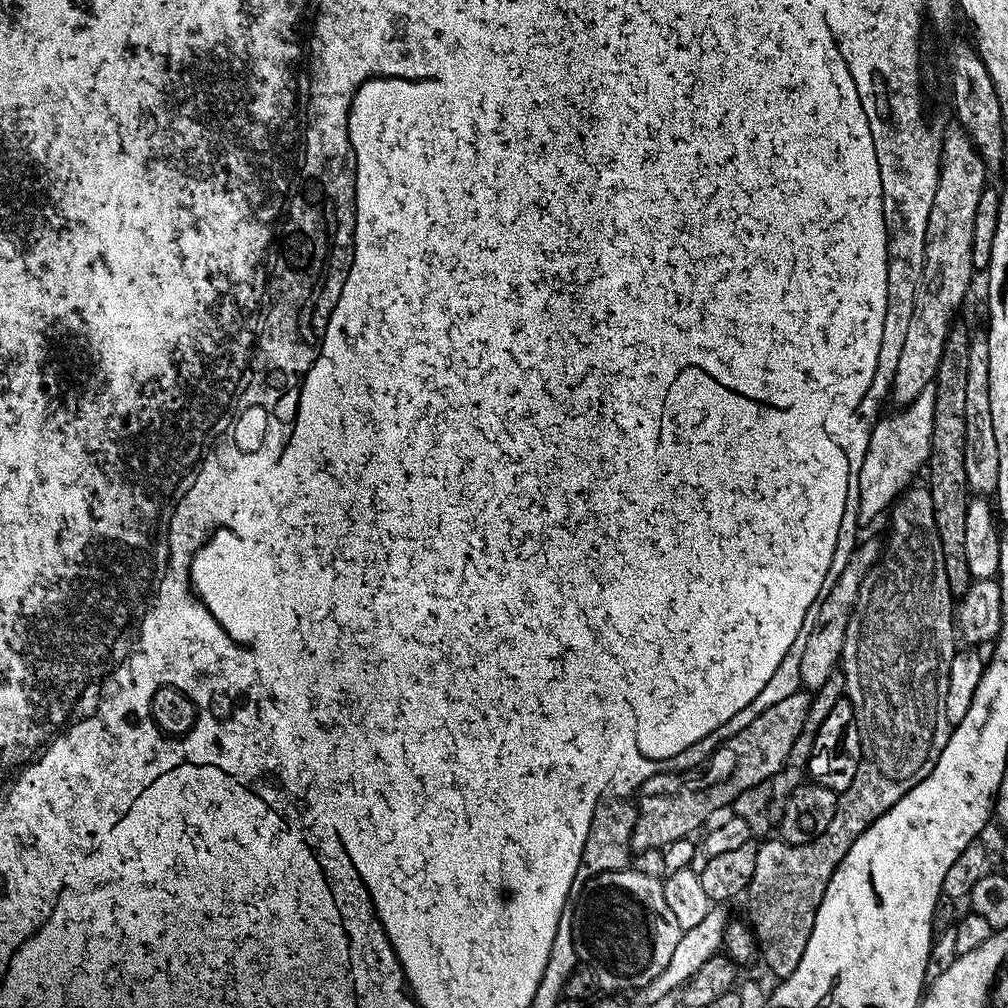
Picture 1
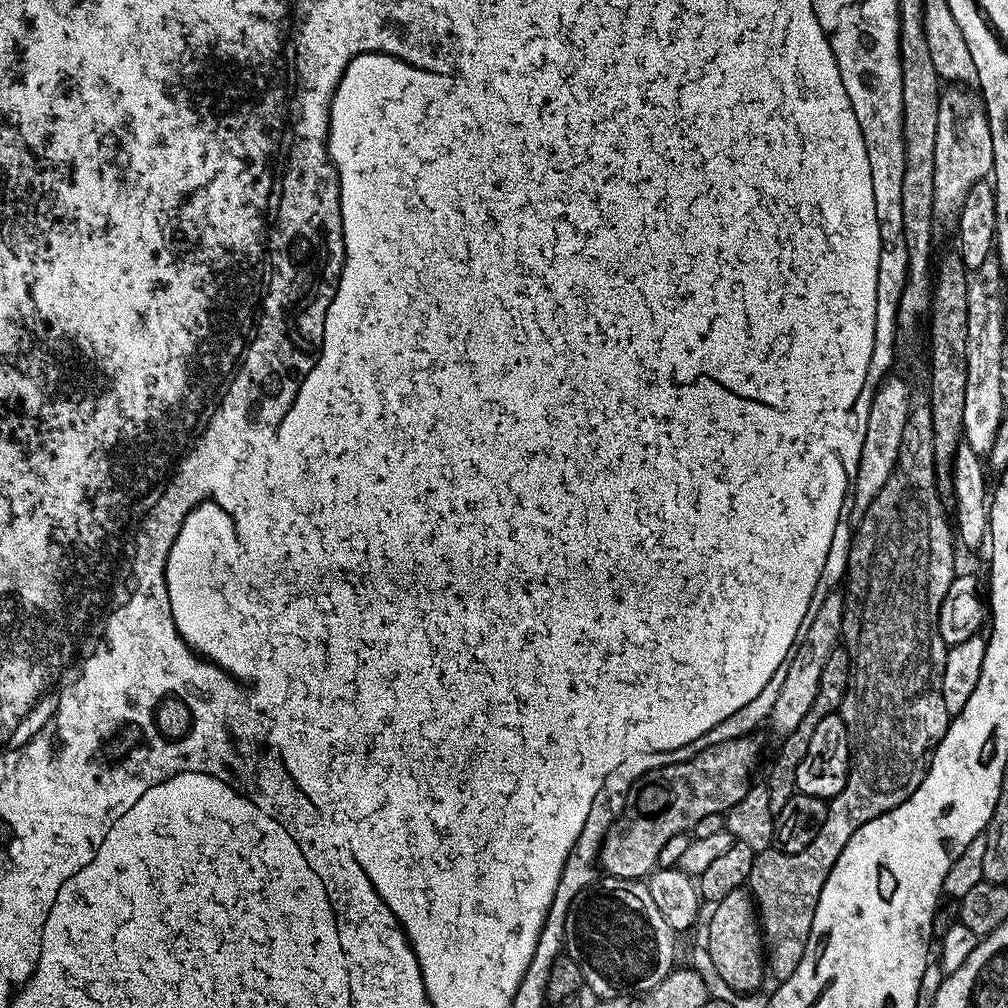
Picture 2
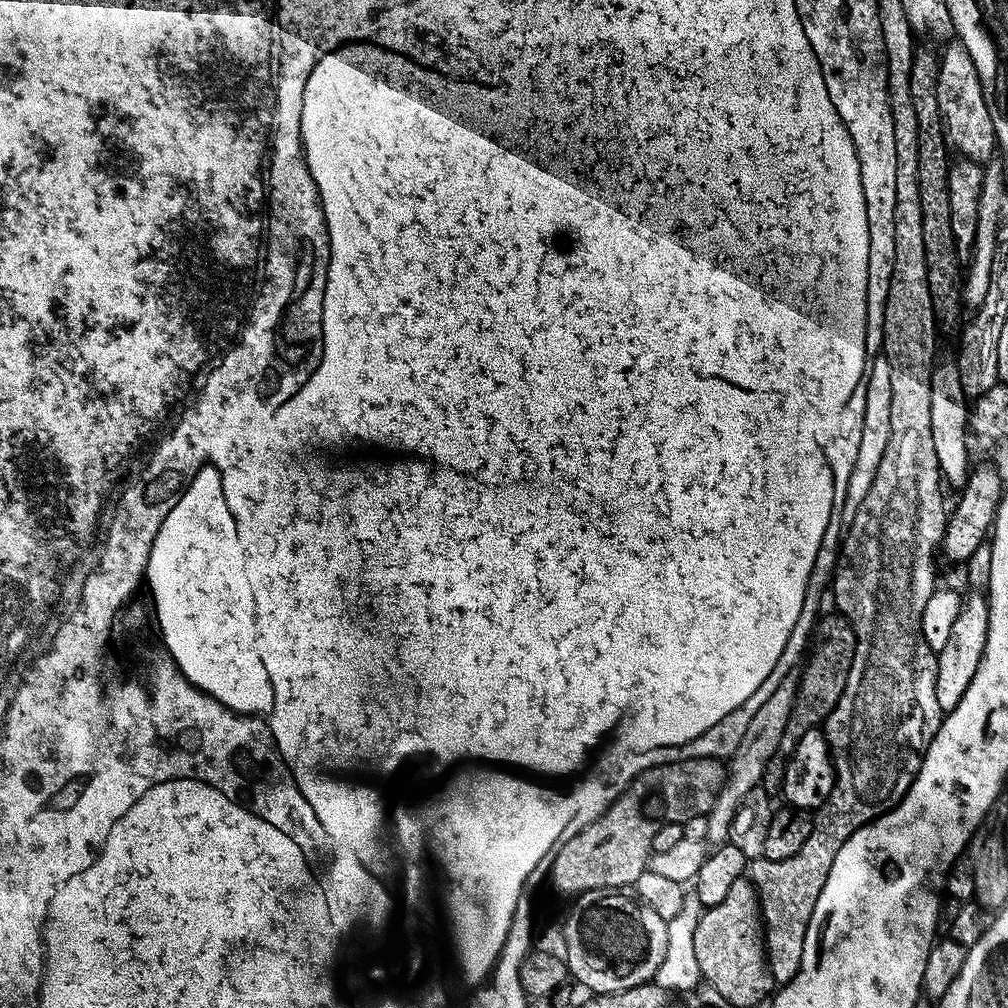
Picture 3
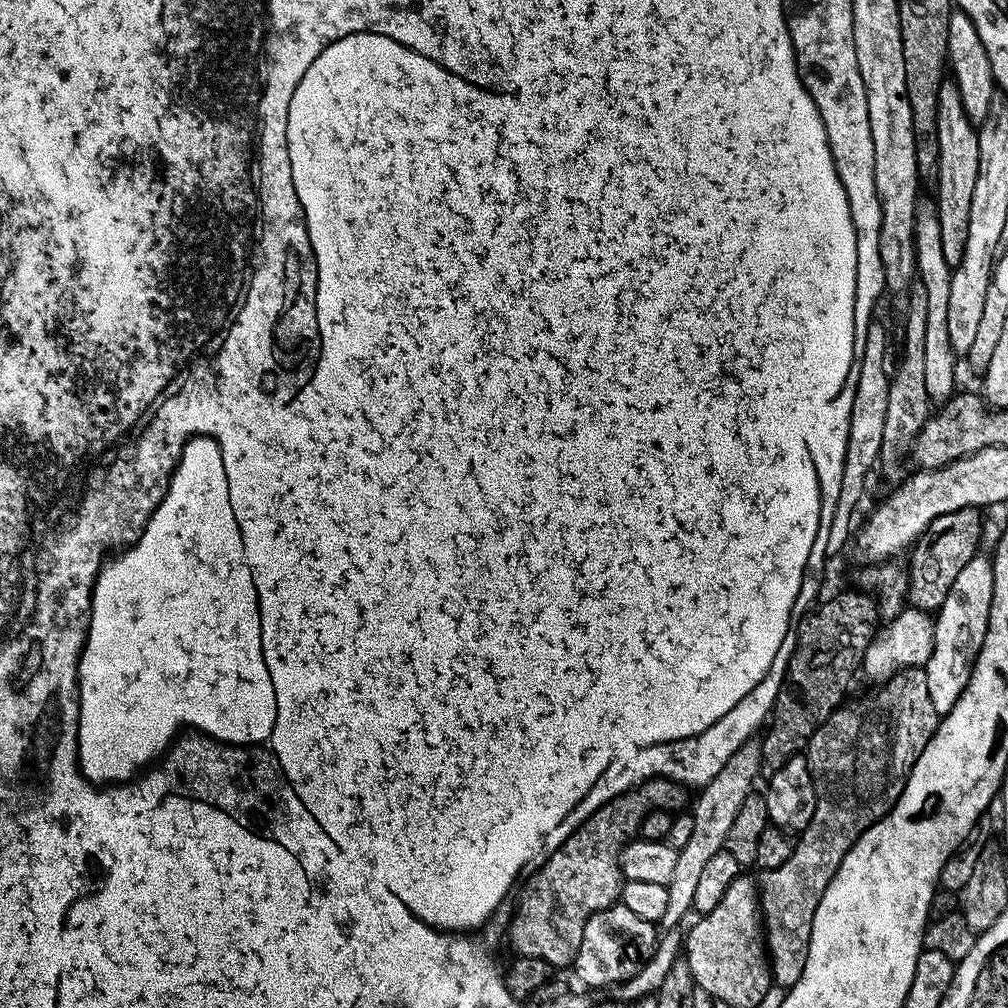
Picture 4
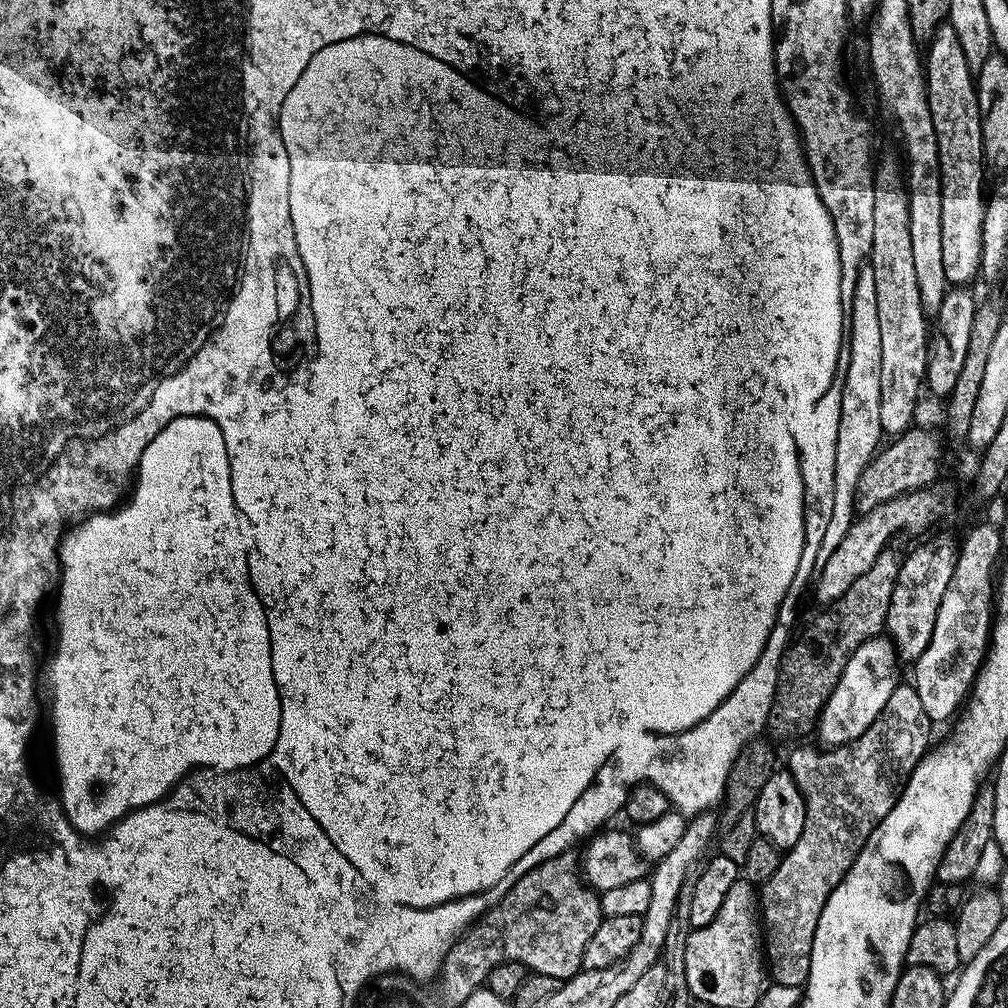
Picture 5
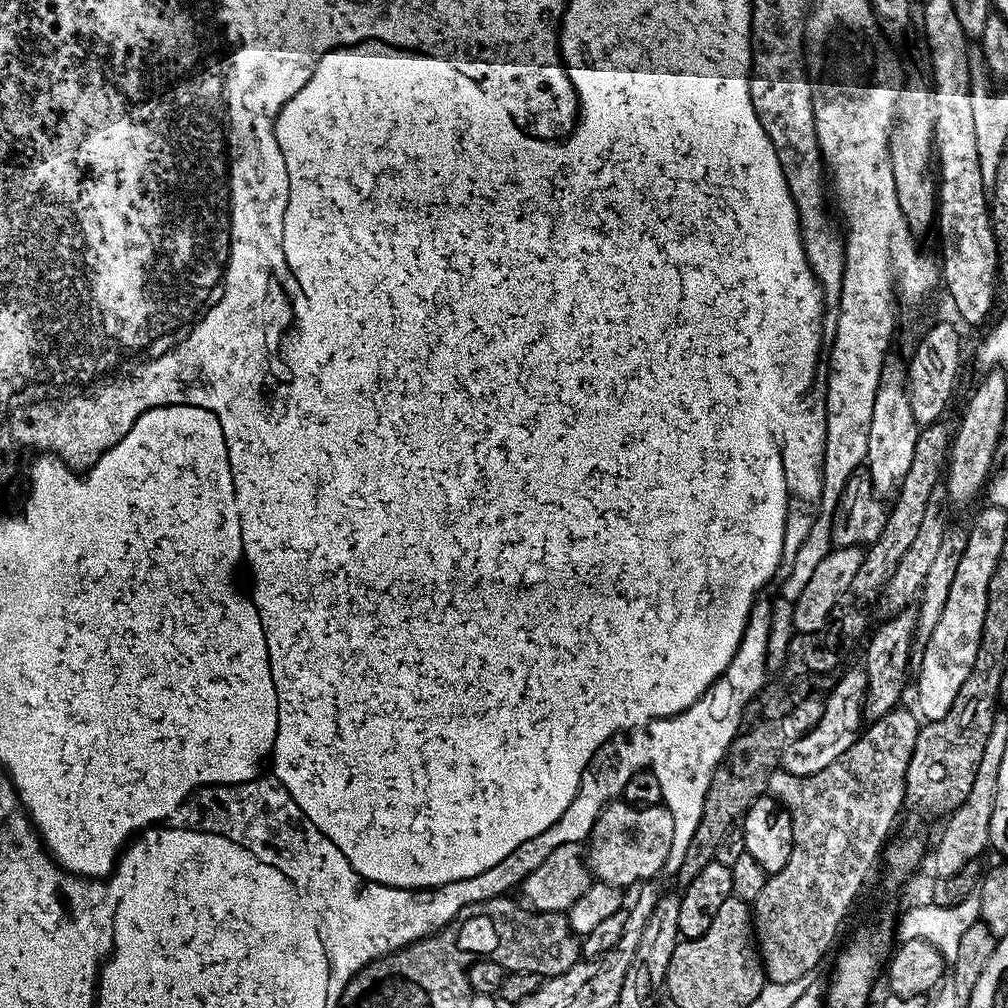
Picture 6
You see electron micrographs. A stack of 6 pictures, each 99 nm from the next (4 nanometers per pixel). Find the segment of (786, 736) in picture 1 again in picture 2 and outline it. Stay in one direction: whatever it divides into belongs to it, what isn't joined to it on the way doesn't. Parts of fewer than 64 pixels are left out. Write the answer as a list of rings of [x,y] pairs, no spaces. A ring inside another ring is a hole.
[[[749,734],[747,736],[739,736],[733,740],[726,742],[717,742],[716,744],[709,744],[708,747],[703,748],[700,752],[692,752],[685,760],[677,764],[669,763],[661,768],[652,768],[646,774],[639,776],[632,784],[627,796],[624,797],[624,809],[621,810],[620,815],[616,817],[615,824],[608,827],[608,833],[604,835],[604,842],[600,846],[600,854],[598,857],[599,867],[604,867],[603,870],[607,875],[617,876],[620,880],[639,880],[643,881],[657,867],[660,855],[662,854],[662,846],[666,846],[666,842],[670,842],[670,838],[674,838],[674,834],[679,832],[691,833],[698,822],[702,822],[702,818],[708,817],[710,814],[724,814],[729,808],[734,807],[738,802],[742,802],[742,798],[746,794],[746,790],[752,787],[754,777],[752,771],[756,768],[756,763],[760,760],[760,744],[755,740],[755,735]]]

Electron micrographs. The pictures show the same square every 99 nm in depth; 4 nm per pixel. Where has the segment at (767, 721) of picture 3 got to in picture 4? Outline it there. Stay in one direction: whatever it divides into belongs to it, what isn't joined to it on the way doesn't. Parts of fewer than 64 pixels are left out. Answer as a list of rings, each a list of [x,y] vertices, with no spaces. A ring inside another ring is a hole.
[[[756,738],[738,746],[738,750],[730,754],[730,762],[726,762],[726,766],[722,766],[718,774],[714,774],[709,784],[699,789],[700,797],[697,798],[696,805],[694,800],[690,808],[690,814],[694,818],[694,834],[690,834],[690,842],[686,842],[686,846],[679,848],[678,866],[674,870],[674,878],[668,883],[670,902],[666,906],[666,914],[662,921],[665,929],[675,929],[680,924],[679,920],[690,912],[694,902],[694,885],[702,875],[707,860],[722,851],[726,842],[726,830],[730,830],[730,825],[734,823],[734,817],[738,815],[738,806],[742,806],[742,802],[746,802],[746,798],[753,795],[752,783],[755,782],[756,776],[761,775],[761,747],[761,741]]]

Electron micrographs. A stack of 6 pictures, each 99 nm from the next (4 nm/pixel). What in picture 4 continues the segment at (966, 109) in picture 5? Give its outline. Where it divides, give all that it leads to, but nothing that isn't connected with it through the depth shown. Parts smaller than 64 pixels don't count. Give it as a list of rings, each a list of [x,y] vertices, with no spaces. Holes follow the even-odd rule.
[[[946,82],[938,90],[938,118],[936,119],[939,162],[937,216],[942,230],[943,257],[948,265],[955,268],[964,253],[965,234],[969,220],[970,201],[974,192],[974,178],[978,178],[978,138],[977,129],[962,106],[962,94],[958,94],[955,84]]]

